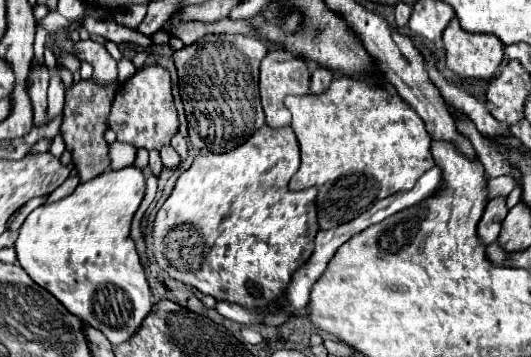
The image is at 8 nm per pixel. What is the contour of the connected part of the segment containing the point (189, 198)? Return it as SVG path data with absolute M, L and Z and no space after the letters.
M262 126L260 132L256 132L248 144L242 144L240 148L232 150L232 152L226 152L226 154L200 154L194 164L178 178L176 186L174 186L174 192L170 194L170 198L164 202L164 206L158 210L156 214L156 220L154 220L154 256L156 256L156 262L158 266L162 266L174 280L186 284L186 286L192 286L208 296L214 296L218 300L228 300L228 302L234 302L234 304L240 304L244 308L256 308L256 310L266 310L270 304L278 302L290 280L292 280L292 274L308 262L308 258L312 256L314 252L314 238L318 234L318 222L316 222L316 190L302 190L302 192L292 192L288 190L288 182L290 178L296 174L300 166L300 148L298 148L298 140L296 140L296 134L292 132L290 126L284 126L284 128L270 128L270 126Z

